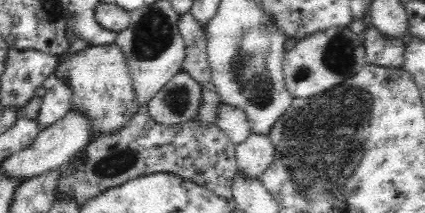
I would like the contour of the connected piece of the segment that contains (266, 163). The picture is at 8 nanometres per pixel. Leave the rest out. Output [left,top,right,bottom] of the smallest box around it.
[235,134,274,180]

